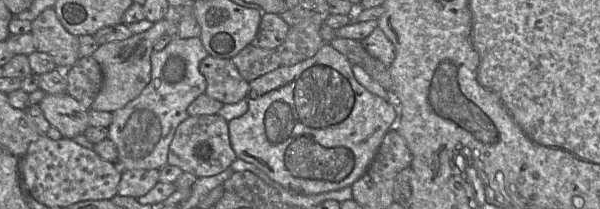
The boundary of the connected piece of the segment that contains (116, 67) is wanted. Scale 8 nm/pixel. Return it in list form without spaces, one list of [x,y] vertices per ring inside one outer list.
[[[166,19],[154,23],[148,30],[123,41],[100,45],[93,57],[103,71],[101,90],[91,110],[114,112],[138,97],[151,81],[151,55],[156,42],[166,33]]]

